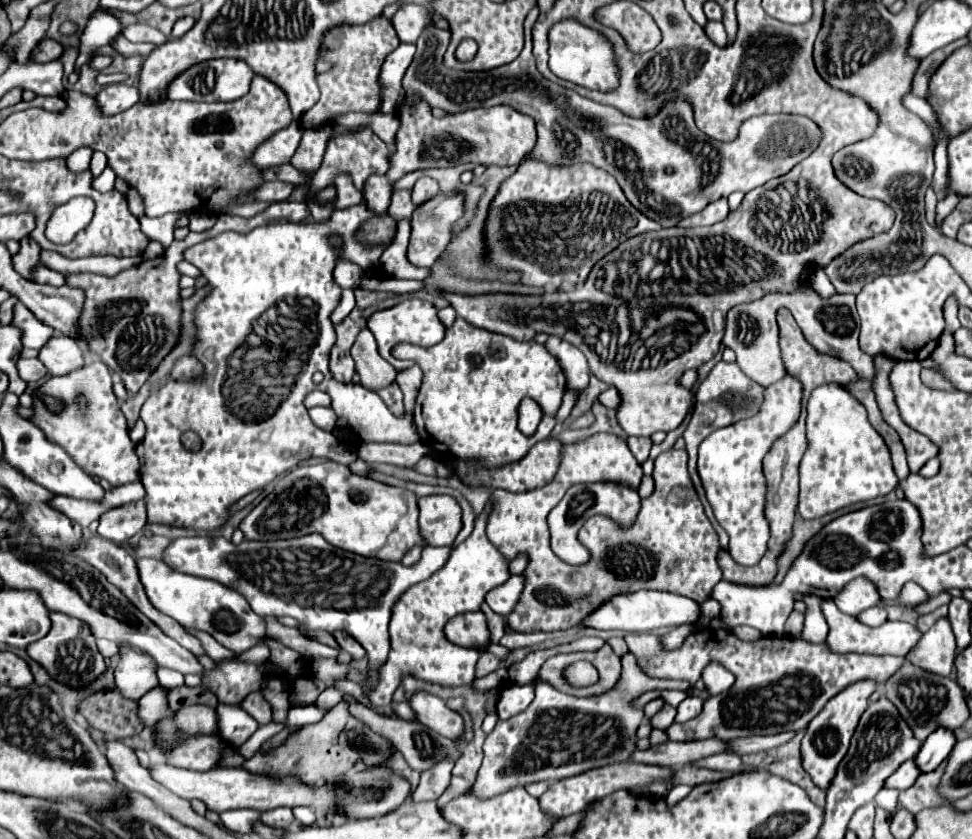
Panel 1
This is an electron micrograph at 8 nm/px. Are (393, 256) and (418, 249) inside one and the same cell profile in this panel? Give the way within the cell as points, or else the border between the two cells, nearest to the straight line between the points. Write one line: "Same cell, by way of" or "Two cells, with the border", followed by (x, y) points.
Two cells, with the border (411, 222), (411, 235), (409, 238), (409, 245), (406, 253), (407, 260), (416, 267), (430, 268)

